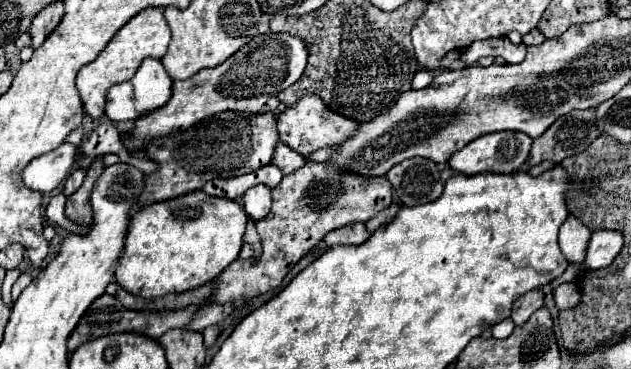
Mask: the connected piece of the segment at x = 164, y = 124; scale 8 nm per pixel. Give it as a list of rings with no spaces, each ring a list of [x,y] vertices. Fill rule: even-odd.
[[[257,34],[247,46],[235,52],[217,68],[199,70],[187,80],[173,82],[173,94],[165,106],[159,110],[147,112],[135,118],[135,126],[121,134],[121,144],[127,152],[139,152],[145,148],[149,140],[161,136],[173,136],[181,130],[191,128],[193,124],[225,112],[225,110],[241,110],[241,112],[261,112],[269,96],[279,94],[297,82],[307,64],[307,46],[301,38],[291,34]]]

